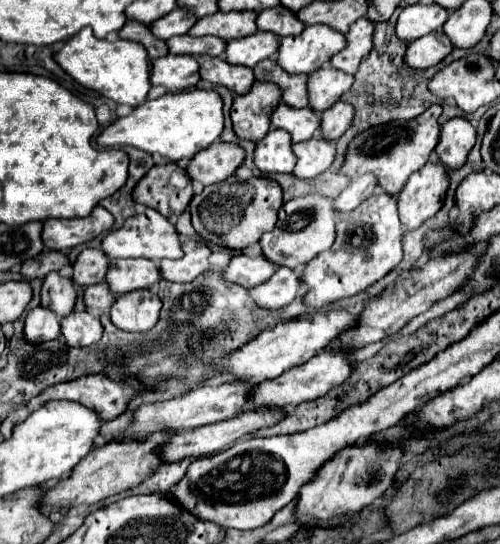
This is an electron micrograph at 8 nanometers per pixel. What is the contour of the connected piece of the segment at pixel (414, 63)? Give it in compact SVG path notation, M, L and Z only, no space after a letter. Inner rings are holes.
M433 32L409 44L405 62L411 68L429 68L429 66L439 64L447 54L451 54L453 48L455 46L451 42L439 38L439 32Z

